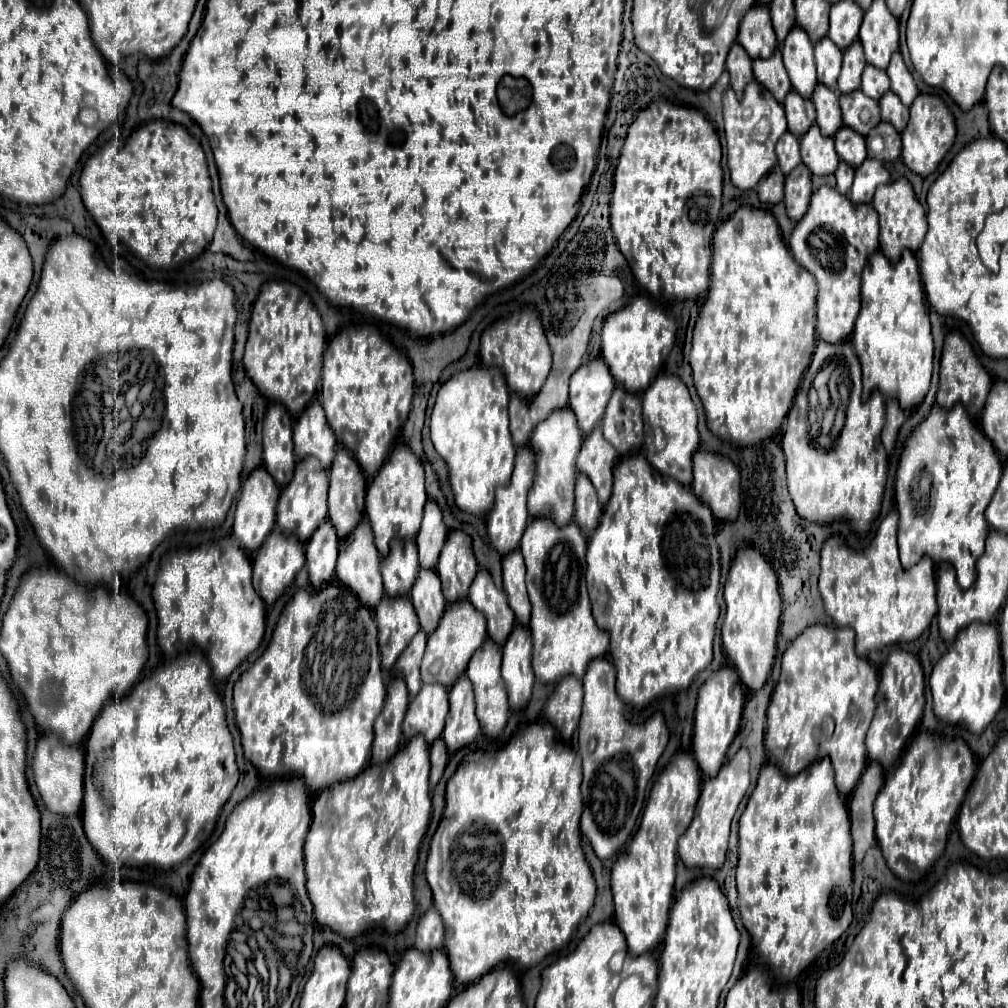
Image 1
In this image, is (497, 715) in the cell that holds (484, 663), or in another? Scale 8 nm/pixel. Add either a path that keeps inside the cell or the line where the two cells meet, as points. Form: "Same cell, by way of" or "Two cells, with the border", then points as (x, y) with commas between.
Same cell, by way of (480, 692), (482, 714)

